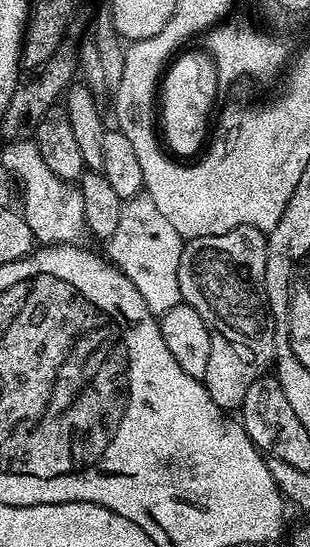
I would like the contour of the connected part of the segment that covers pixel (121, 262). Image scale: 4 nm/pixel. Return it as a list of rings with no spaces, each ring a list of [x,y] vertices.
[[[141,193],[123,200],[118,229],[114,229],[111,239],[107,240],[106,255],[119,267],[120,272],[134,281],[138,293],[142,293],[142,301],[146,301],[152,314],[159,317],[182,301],[178,285],[178,261],[182,261],[185,242],[178,229],[166,221],[158,205],[154,205],[152,198]]]

